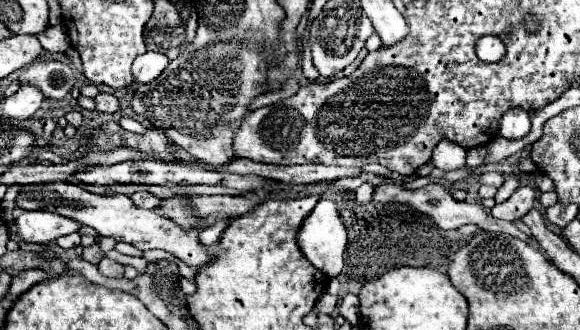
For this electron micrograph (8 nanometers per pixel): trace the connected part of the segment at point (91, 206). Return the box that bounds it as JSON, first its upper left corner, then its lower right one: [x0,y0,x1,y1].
[16,181,214,269]

